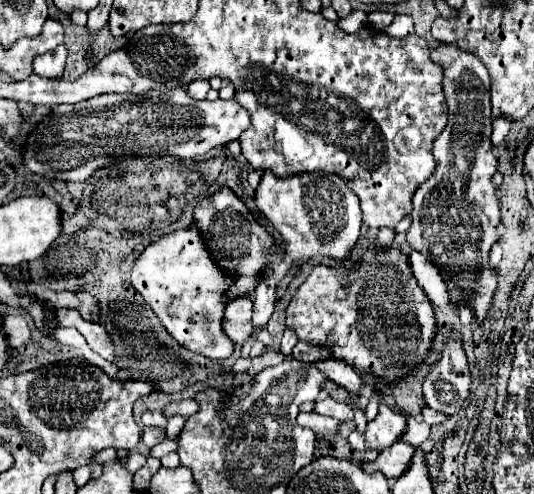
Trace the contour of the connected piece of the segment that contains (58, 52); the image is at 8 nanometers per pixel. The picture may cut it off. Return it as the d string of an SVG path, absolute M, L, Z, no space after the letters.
M60 44L56 50L36 56L32 60L32 70L36 76L54 80L54 78L62 78L64 62L66 62L66 48L64 48L64 44Z

